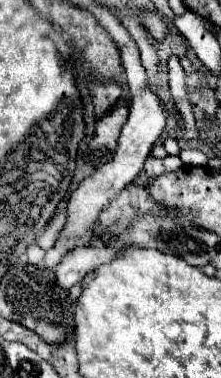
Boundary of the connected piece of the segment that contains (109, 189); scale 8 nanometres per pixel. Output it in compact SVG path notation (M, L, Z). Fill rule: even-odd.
M115 18L115 22L111 26L105 26L105 28L113 36L113 40L115 40L115 44L119 46L119 52L121 52L123 68L125 68L125 74L127 74L127 84L129 84L129 90L131 90L131 112L129 112L127 124L121 130L119 148L117 148L117 154L113 156L113 160L109 160L101 168L97 168L95 174L87 176L79 184L79 188L71 194L71 198L67 202L67 222L65 222L63 230L59 232L59 238L57 238L55 246L51 250L47 250L47 254L45 254L45 268L49 268L49 270L53 266L57 266L63 260L63 256L67 252L71 252L73 248L91 246L91 242L95 238L97 214L101 214L101 210L105 210L109 206L109 202L113 200L113 196L117 196L117 192L121 192L127 184L133 182L133 178L143 168L143 162L149 156L149 150L151 150L153 142L165 132L167 112L159 106L157 96L146 87L146 70L142 65L141 58L139 58L137 42L129 36L129 32L119 24L117 18Z

